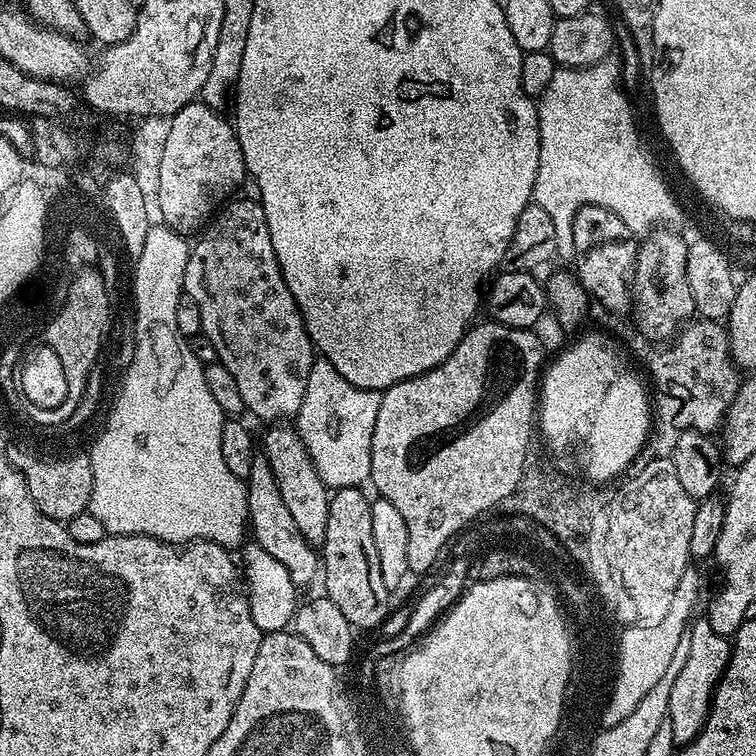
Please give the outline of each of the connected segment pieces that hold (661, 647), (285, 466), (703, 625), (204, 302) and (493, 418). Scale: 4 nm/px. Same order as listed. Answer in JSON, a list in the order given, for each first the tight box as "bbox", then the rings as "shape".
[{"bbox":[603,571,700,725],"shape":[[[687,571],[687,579],[681,583],[675,592],[676,602],[673,614],[664,621],[659,628],[649,629],[649,632],[630,632],[624,637],[623,663],[620,669],[620,683],[616,690],[615,700],[612,707],[606,713],[603,723],[613,725],[622,722],[638,706],[642,698],[658,683],[658,678],[666,671],[666,666],[673,657],[677,648],[678,638],[689,625],[690,617],[693,615],[692,607],[696,604],[696,595],[700,592],[700,580],[695,571]]]},{"bbox":[262,426,330,546],"shape":[[[272,426],[262,440],[262,455],[270,462],[270,470],[274,474],[274,482],[278,482],[278,490],[294,517],[294,523],[302,538],[313,546],[320,546],[326,538],[327,515],[330,489],[324,485],[318,472],[314,470],[314,462],[310,462],[310,454],[302,442],[300,433],[292,426]]]},{"bbox":[667,616,731,747],"shape":[[[706,616],[695,617],[689,630],[691,649],[689,657],[679,673],[671,691],[667,719],[672,724],[672,738],[675,747],[684,747],[696,740],[697,734],[704,729],[708,712],[712,704],[712,695],[724,676],[725,668],[731,656],[731,641],[715,634]]]},{"bbox":[184,199,314,422],"shape":[[[255,199],[235,200],[199,233],[200,241],[191,245],[184,267],[184,290],[186,295],[194,298],[194,302],[198,302],[198,310],[202,314],[202,335],[214,342],[219,367],[228,371],[241,402],[260,420],[288,422],[298,414],[306,394],[306,378],[310,378],[314,359],[312,340],[282,278],[278,258],[274,258],[270,226],[266,226],[263,206]]]},{"bbox":[370,322,545,573],"shape":[[[476,322],[469,327],[463,338],[458,342],[454,354],[446,358],[434,370],[424,372],[421,376],[415,376],[409,380],[398,382],[394,386],[384,389],[380,405],[378,406],[378,422],[374,422],[374,442],[370,448],[370,477],[371,487],[376,487],[379,499],[390,502],[402,513],[402,519],[406,522],[406,530],[410,533],[410,543],[406,553],[409,573],[431,573],[436,567],[440,544],[444,543],[445,536],[459,528],[464,520],[479,512],[481,508],[487,508],[492,501],[499,500],[501,496],[509,492],[509,488],[516,482],[520,475],[520,461],[524,456],[524,444],[527,443],[528,422],[532,410],[532,392],[542,380],[542,369],[545,367],[544,348],[535,335],[535,331],[527,328],[511,328],[505,324],[489,322],[480,324]]]}]

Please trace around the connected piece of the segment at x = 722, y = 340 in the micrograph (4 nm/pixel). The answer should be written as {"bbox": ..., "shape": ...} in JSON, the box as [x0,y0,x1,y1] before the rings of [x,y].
{"bbox":[648,318,742,433],"shape":[[[696,318],[681,327],[668,345],[669,348],[654,353],[648,360],[655,419],[660,419],[668,428],[676,428],[677,433],[715,433],[715,428],[717,431],[723,425],[728,407],[734,402],[742,383],[741,369],[733,360],[728,345],[727,327],[714,320]]]}

